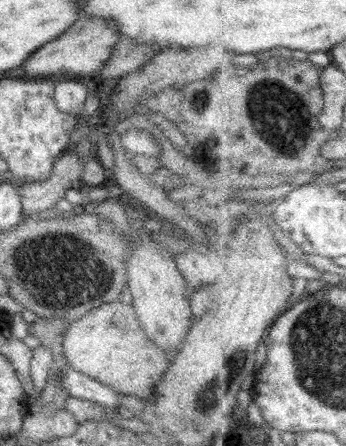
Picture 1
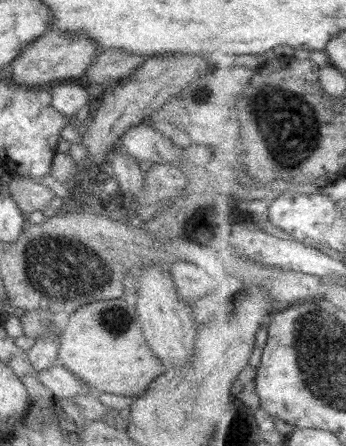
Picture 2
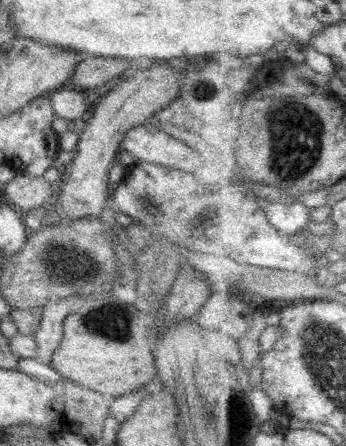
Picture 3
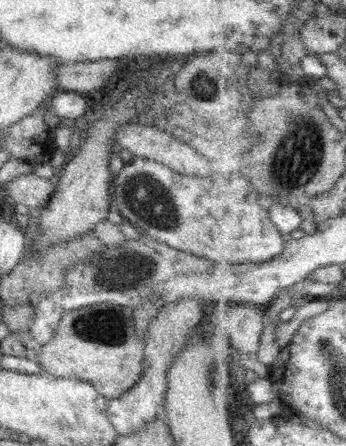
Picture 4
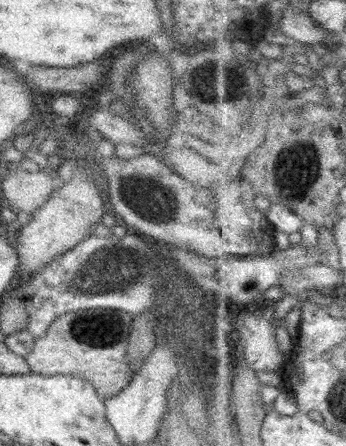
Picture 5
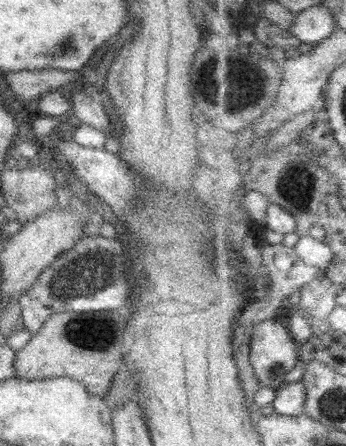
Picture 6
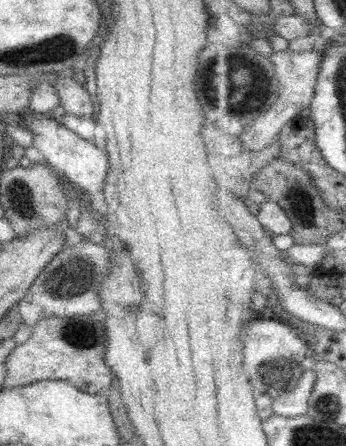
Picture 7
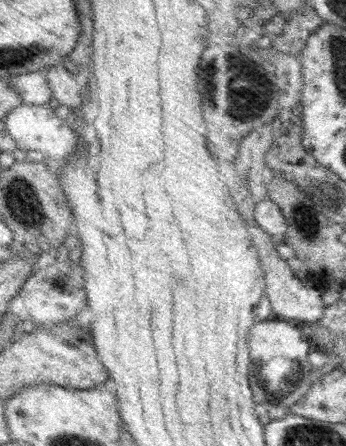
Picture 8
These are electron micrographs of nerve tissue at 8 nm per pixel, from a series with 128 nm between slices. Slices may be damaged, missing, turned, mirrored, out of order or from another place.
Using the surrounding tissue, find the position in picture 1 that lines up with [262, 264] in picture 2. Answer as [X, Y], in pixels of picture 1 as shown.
[262, 264]

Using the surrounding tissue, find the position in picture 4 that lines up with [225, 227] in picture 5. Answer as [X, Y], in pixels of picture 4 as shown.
[225, 227]

